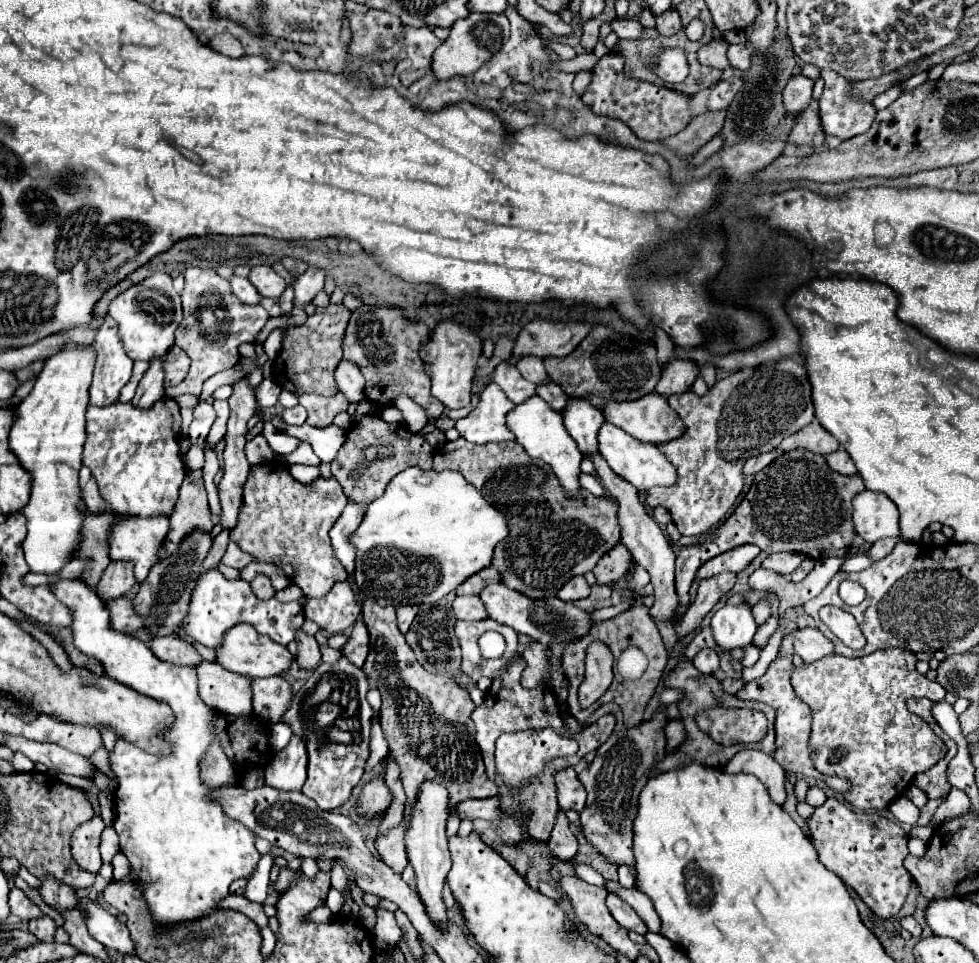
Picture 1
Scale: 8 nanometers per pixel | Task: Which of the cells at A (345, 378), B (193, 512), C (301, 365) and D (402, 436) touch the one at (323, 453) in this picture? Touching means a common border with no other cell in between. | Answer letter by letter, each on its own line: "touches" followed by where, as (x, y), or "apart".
A: apart
B: apart
C: apart
D: touches (340, 447)

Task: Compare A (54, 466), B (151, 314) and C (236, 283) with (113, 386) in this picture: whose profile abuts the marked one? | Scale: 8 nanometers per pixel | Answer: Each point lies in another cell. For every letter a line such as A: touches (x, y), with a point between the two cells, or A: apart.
A: touches (92, 372)
B: touches (120, 336)
C: apart

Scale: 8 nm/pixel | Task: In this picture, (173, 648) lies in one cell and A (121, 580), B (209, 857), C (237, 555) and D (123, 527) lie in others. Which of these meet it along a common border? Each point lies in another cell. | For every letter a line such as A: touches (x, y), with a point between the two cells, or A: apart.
A: apart
B: touches (165, 660)
C: apart
D: apart

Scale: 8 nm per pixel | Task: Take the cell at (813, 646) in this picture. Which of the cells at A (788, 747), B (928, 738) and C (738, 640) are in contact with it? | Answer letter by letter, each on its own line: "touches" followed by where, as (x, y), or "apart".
A: touches (792, 640)
B: touches (819, 658)
C: apart

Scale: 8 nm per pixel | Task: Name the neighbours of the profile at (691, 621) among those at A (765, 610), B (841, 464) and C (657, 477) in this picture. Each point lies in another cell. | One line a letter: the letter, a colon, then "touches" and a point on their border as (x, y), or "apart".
A: apart
B: apart
C: apart

